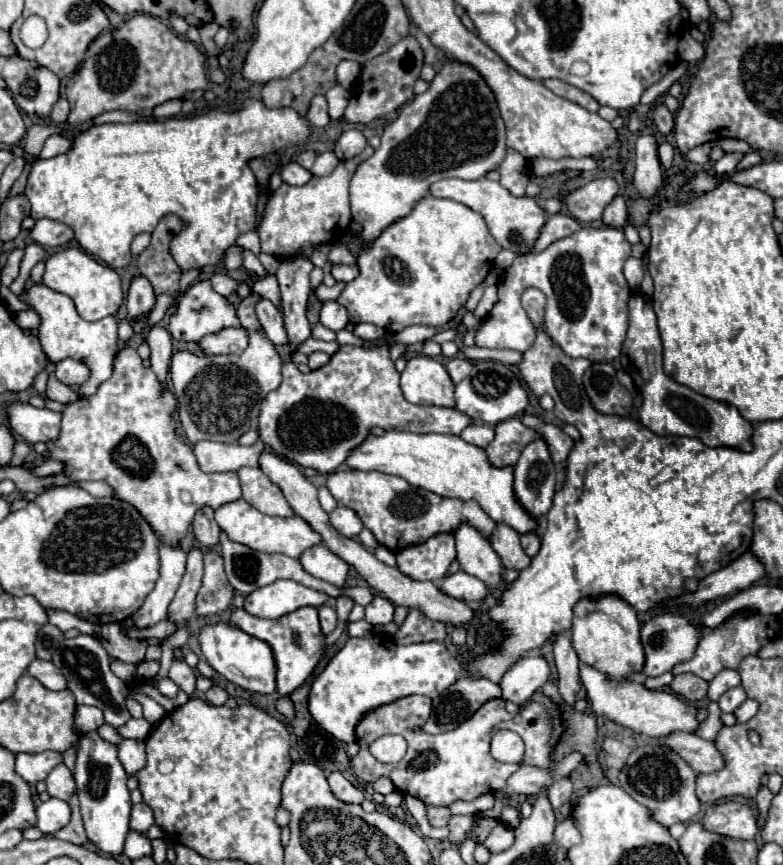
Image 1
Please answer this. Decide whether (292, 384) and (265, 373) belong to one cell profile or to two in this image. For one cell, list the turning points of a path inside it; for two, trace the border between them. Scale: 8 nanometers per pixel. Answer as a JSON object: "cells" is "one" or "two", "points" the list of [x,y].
{"cells":"two","points":[[258,426],[261,403],[271,391],[275,391],[282,383],[284,363]]}

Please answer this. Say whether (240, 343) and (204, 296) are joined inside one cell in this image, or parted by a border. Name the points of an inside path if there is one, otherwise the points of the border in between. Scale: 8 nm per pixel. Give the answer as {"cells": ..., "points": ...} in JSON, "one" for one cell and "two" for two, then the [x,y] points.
{"cells":"two","points":[[197,342],[199,342],[203,337],[205,337],[205,335],[217,333],[217,331],[222,331],[226,328],[240,326]]}

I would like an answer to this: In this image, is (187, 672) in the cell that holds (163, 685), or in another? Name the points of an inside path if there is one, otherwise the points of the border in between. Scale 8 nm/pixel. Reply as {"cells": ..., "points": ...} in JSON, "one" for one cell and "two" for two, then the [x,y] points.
{"cells":"two","points":[[167,676],[169,679],[171,679],[171,681],[173,681],[173,683],[176,683],[180,687],[180,689]]}

